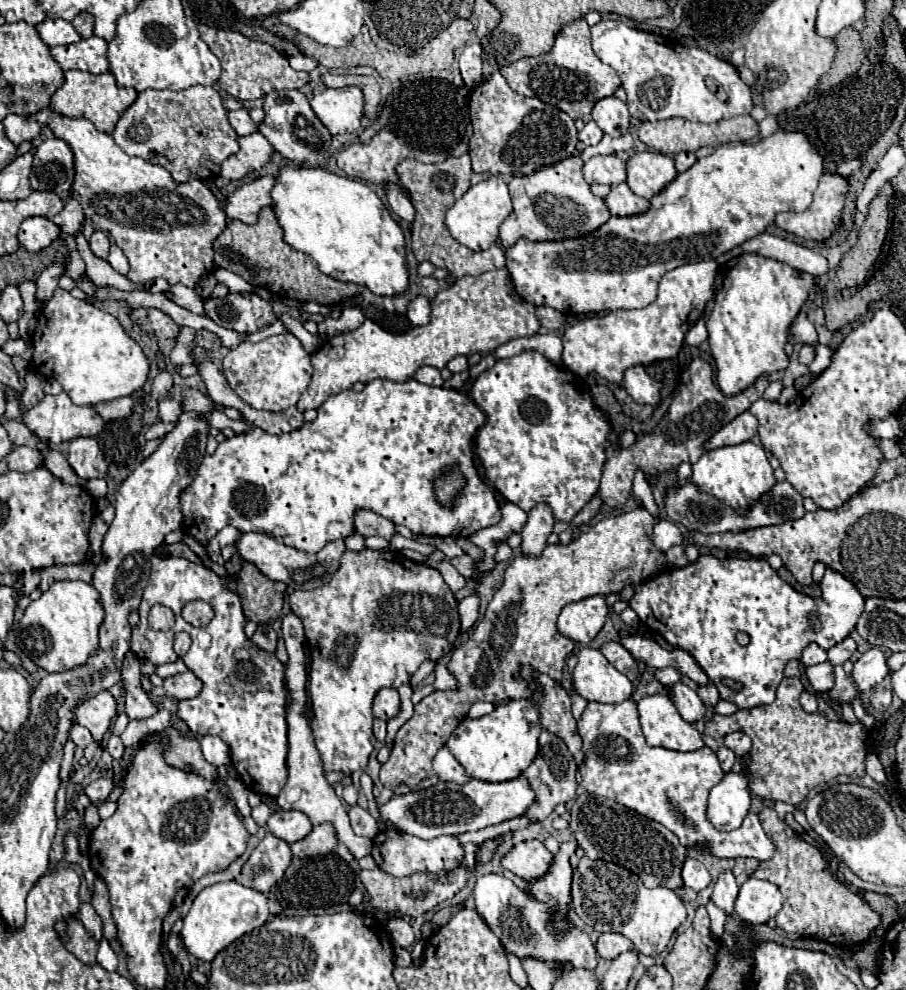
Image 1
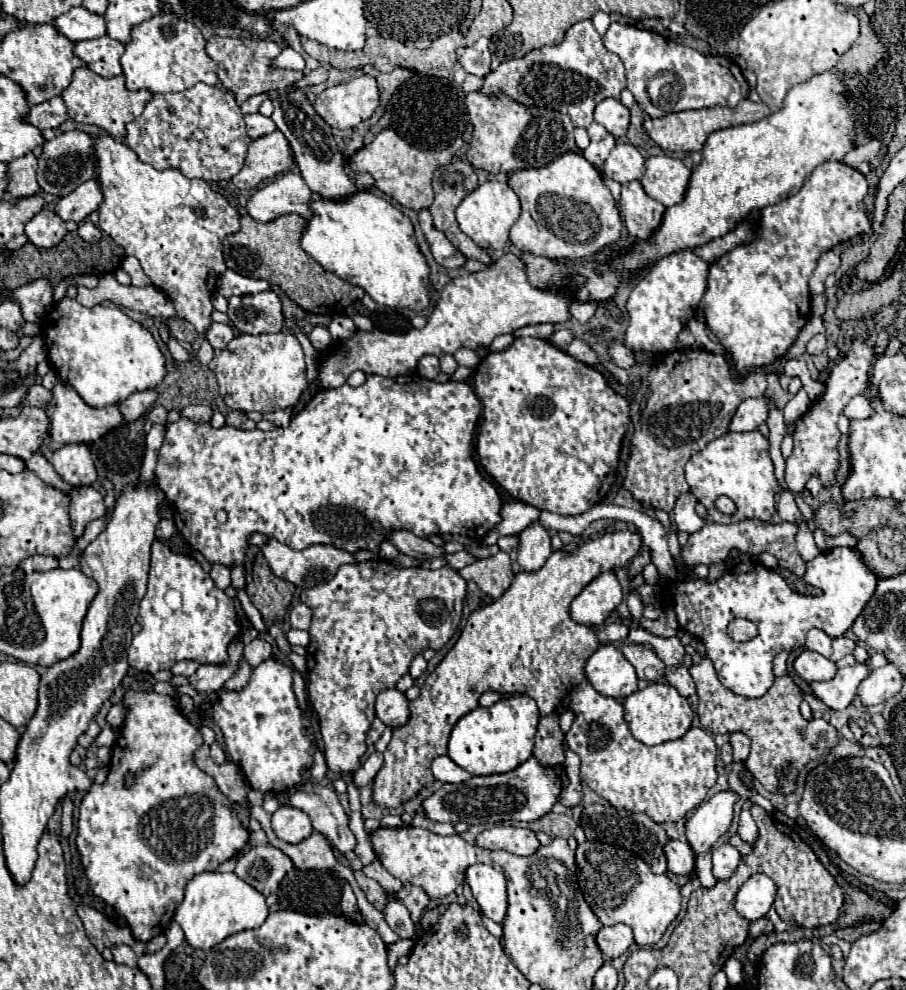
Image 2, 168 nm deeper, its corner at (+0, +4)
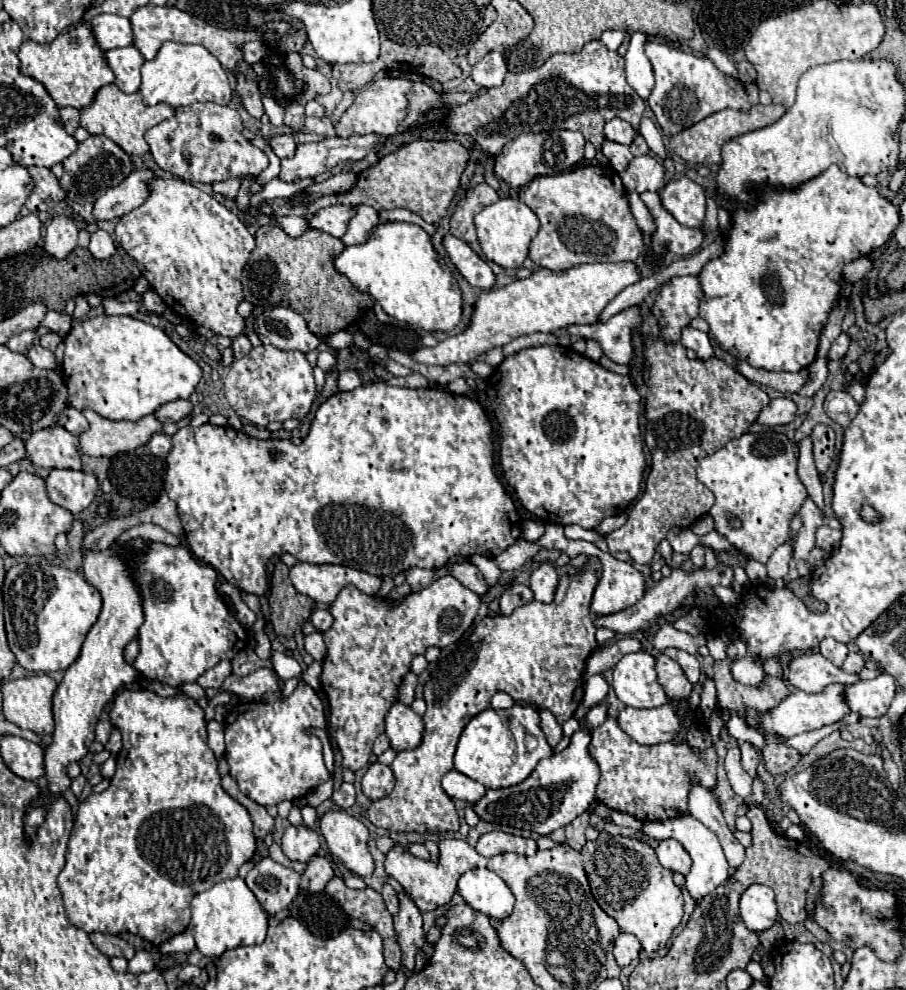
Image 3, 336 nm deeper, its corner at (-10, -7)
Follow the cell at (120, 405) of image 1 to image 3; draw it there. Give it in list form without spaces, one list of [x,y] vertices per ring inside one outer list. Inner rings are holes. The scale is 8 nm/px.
[[[171,401],[161,405],[153,415],[161,423],[177,423],[181,417],[187,417],[191,413],[191,403],[189,401]]]

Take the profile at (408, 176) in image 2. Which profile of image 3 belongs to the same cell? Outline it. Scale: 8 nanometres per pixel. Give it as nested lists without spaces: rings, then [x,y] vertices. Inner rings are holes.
[[[411,141],[379,159],[377,165],[369,167],[351,191],[319,197],[315,203],[315,211],[329,205],[365,203],[375,207],[377,211],[405,207],[421,215],[427,223],[437,223],[449,211],[449,205],[455,197],[455,189],[459,185],[459,177],[467,167],[469,158],[469,151],[457,141]]]

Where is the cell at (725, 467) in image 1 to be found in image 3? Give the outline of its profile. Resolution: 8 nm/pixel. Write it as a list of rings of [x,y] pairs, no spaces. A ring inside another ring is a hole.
[[[771,429],[759,433],[749,431],[739,439],[729,441],[711,457],[701,459],[697,479],[715,495],[715,505],[709,511],[715,519],[715,531],[739,551],[761,563],[767,563],[773,551],[787,541],[789,519],[801,509],[807,497],[807,491],[797,477],[797,447],[783,433]],[[727,513],[737,513],[743,519],[743,527],[737,531],[731,529]]]

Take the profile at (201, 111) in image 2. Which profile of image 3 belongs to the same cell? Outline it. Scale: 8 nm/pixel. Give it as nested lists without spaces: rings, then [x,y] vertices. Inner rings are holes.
[[[191,103],[177,107],[171,119],[145,131],[151,157],[163,171],[189,183],[219,183],[259,175],[267,165],[267,155],[243,137],[243,117],[237,109],[217,103]]]

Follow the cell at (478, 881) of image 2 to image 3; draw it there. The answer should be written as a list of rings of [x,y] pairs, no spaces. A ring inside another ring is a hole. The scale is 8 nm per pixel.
[[[471,869],[461,875],[459,883],[461,897],[475,909],[489,915],[495,921],[503,921],[511,915],[515,897],[507,883],[489,869]]]

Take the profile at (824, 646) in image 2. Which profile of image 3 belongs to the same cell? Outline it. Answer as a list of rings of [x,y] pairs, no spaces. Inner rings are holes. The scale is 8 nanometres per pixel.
[[[827,637],[827,639],[821,641],[821,655],[825,659],[829,659],[833,665],[841,667],[843,661],[845,661],[845,657],[847,657],[847,645],[843,645],[843,643]]]

